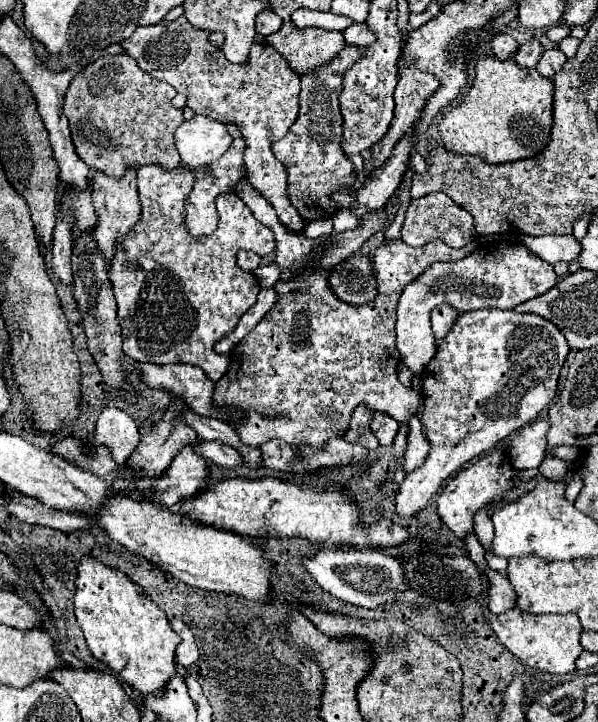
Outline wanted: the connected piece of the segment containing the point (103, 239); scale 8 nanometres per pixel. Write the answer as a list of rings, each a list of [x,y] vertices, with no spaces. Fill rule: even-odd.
[[[96,170],[94,172],[92,198],[94,198],[94,208],[96,208],[96,214],[98,214],[98,226],[94,230],[94,240],[98,244],[98,252],[102,252],[106,264],[110,266],[120,238],[124,238],[134,228],[134,224],[138,222],[140,212],[142,212],[138,192],[136,192],[136,172],[130,170],[130,172],[124,174],[124,178],[114,180],[114,178],[108,178],[106,174]]]

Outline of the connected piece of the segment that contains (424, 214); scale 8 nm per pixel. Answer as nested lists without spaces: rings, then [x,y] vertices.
[[[440,192],[412,200],[406,210],[406,220],[402,226],[402,242],[408,246],[418,248],[436,238],[446,242],[450,248],[464,248],[466,244],[476,240],[472,214],[466,212],[464,208],[460,208],[452,198],[448,198],[446,194],[440,194]]]

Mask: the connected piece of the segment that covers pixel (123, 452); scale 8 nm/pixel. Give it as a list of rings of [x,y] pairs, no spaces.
[[[108,406],[102,410],[98,422],[96,422],[96,432],[94,432],[94,442],[92,446],[106,446],[114,458],[116,464],[124,464],[132,450],[138,446],[140,434],[134,424],[134,420],[114,408]]]

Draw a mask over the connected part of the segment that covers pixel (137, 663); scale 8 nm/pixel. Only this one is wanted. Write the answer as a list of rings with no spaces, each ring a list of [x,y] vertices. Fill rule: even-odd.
[[[84,556],[78,564],[76,580],[76,622],[84,632],[90,652],[108,664],[126,684],[142,696],[164,696],[166,684],[176,676],[174,652],[180,644],[178,634],[170,628],[166,614],[144,596],[142,588],[126,574],[104,566],[92,556]]]

